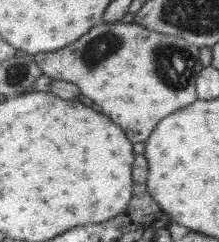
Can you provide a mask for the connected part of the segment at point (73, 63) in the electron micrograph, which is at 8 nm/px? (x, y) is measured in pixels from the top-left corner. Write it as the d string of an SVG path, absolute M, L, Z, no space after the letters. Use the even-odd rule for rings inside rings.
M106 22L94 26L76 42L56 51L32 54L32 59L52 80L76 84L80 93L100 105L102 113L126 131L132 143L140 143L150 137L160 119L199 99L196 78L203 69L199 49L180 37L147 31L133 22ZM178 57L184 65L180 73L176 71Z

